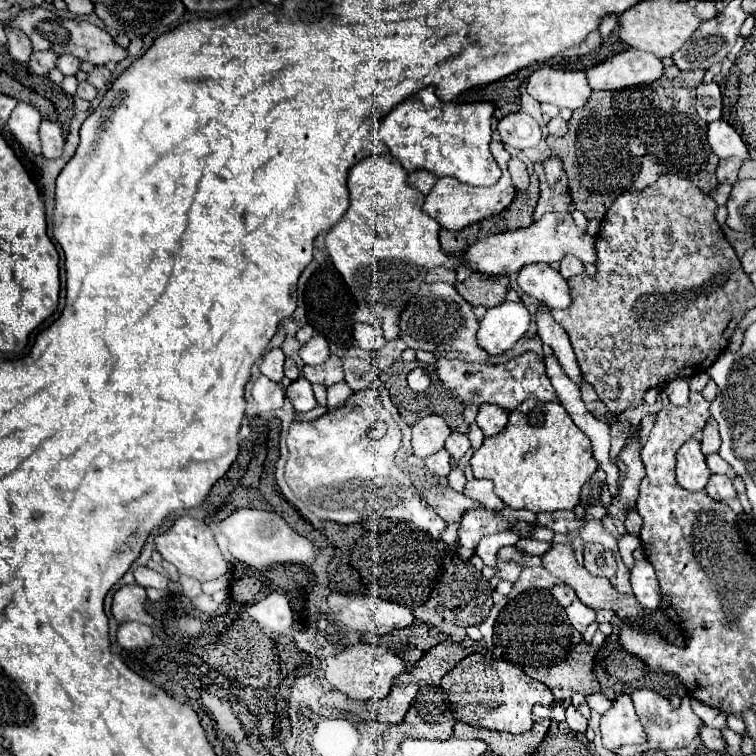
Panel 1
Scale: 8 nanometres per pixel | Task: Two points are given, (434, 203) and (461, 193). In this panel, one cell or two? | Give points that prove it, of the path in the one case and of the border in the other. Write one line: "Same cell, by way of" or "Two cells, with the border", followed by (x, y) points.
Same cell, by way of (449, 205)

